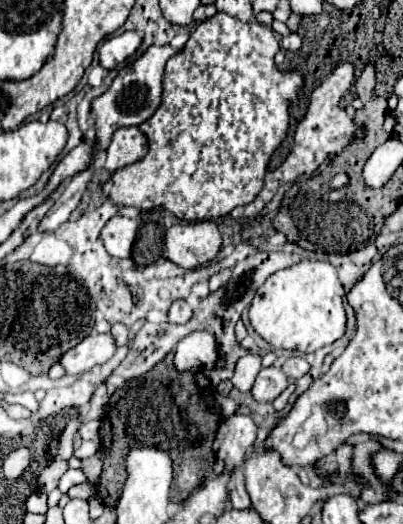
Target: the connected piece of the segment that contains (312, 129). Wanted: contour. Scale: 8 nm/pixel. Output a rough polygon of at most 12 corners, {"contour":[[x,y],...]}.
{"contour":[[342,63],[310,95],[296,143],[234,219],[256,219],[282,183],[316,171],[360,127],[338,105],[354,79]]}

